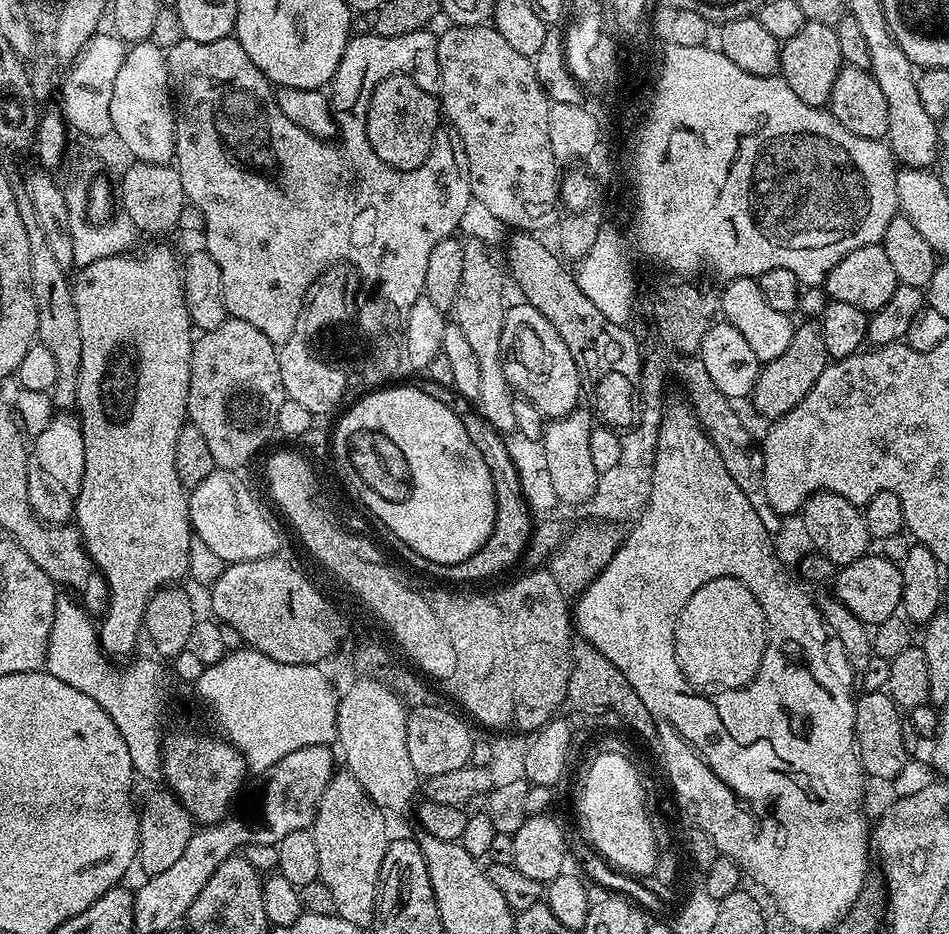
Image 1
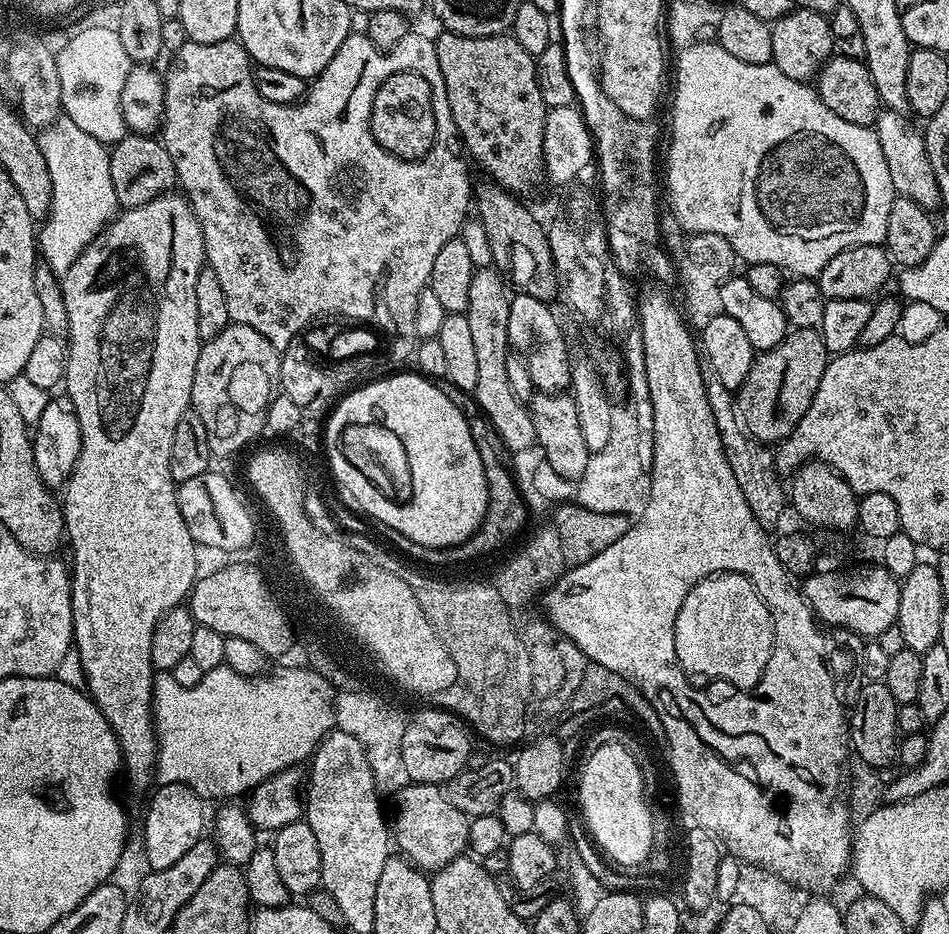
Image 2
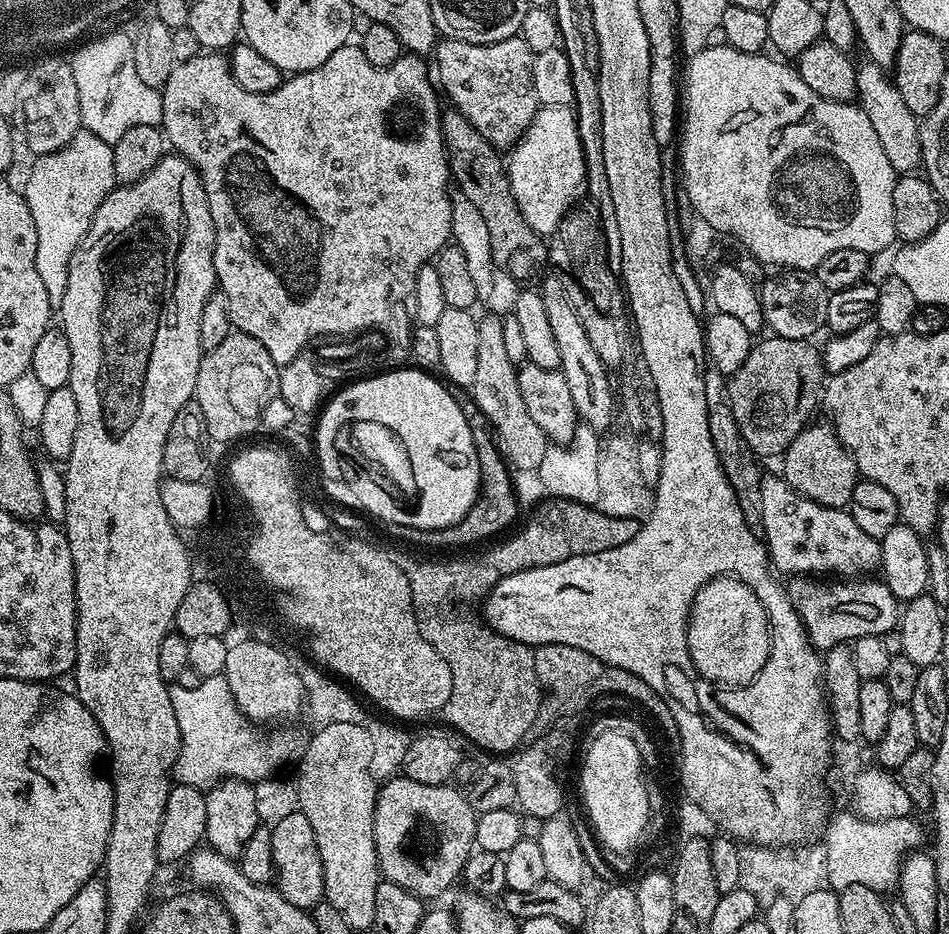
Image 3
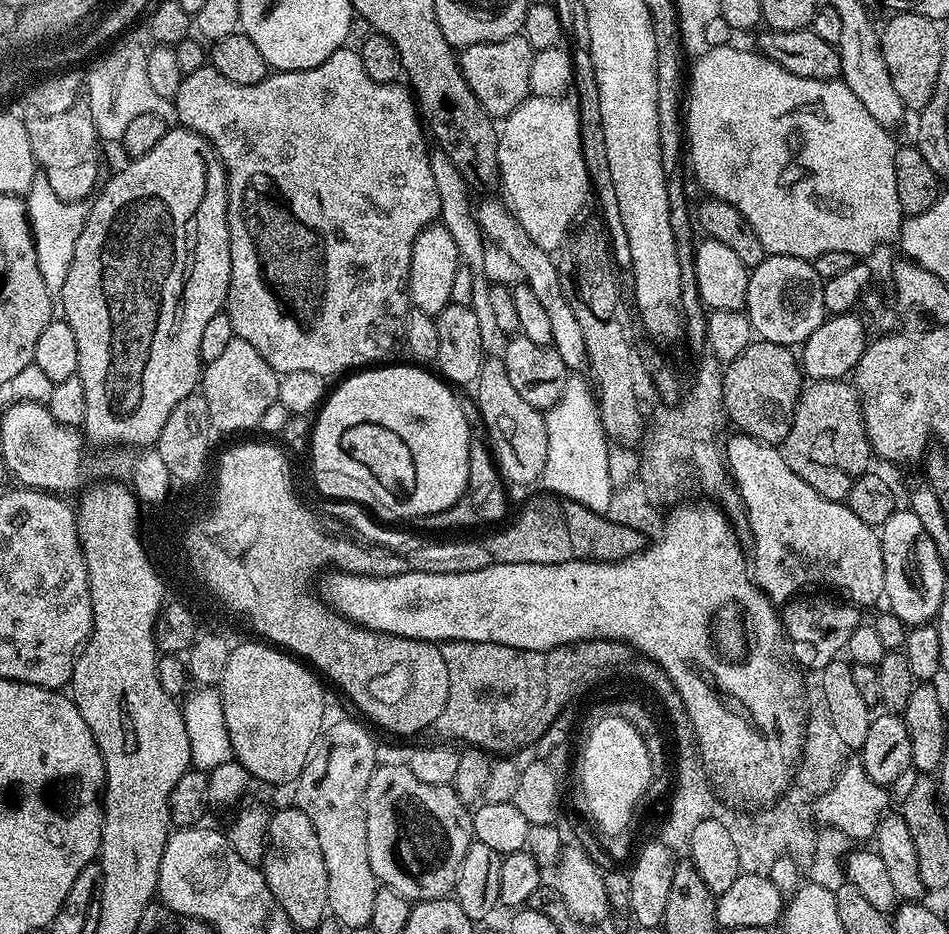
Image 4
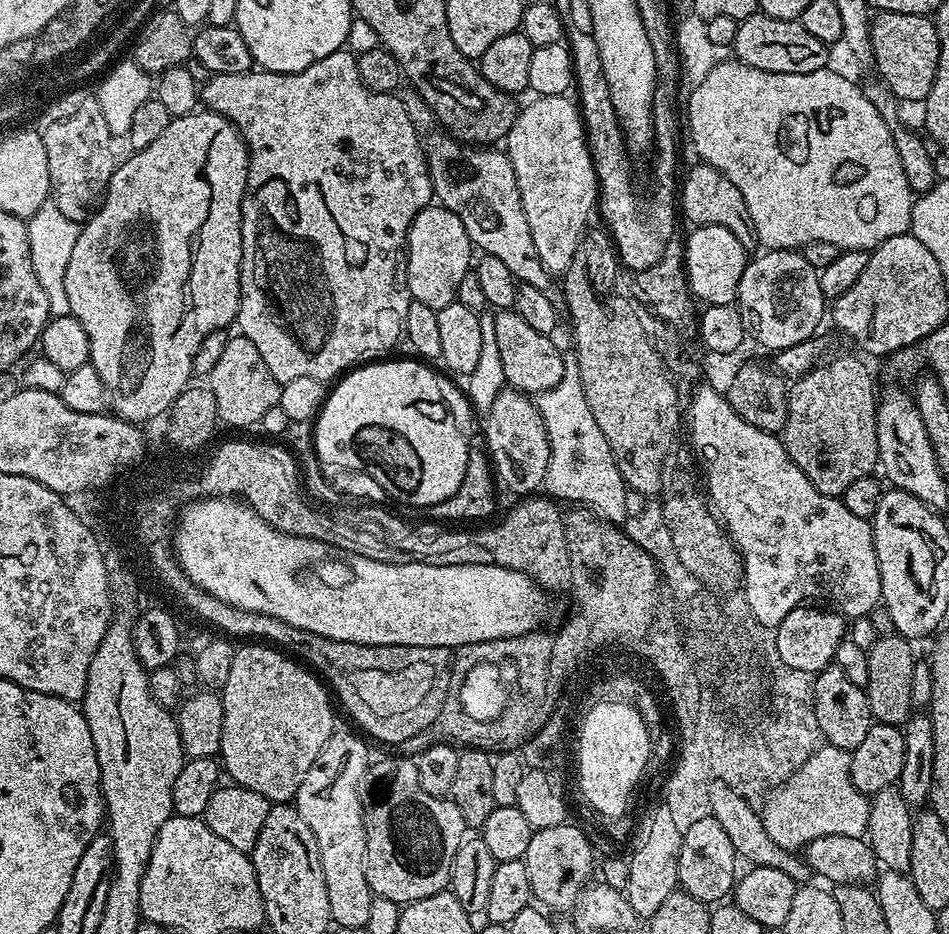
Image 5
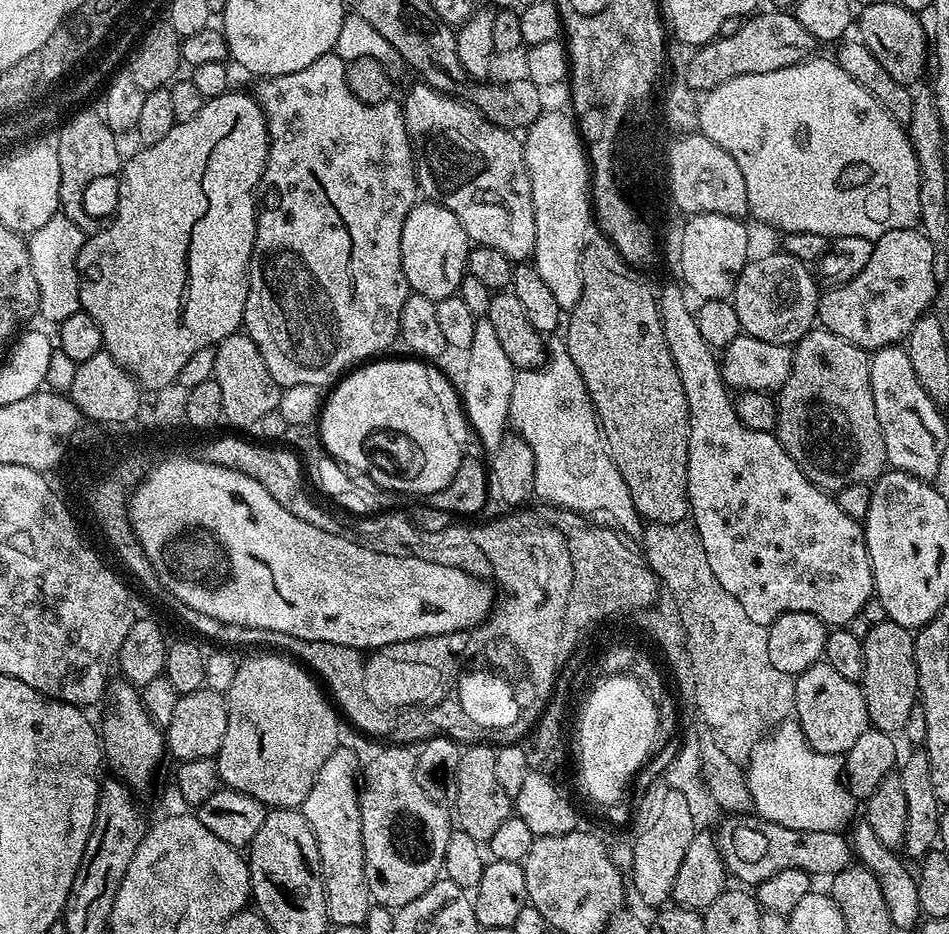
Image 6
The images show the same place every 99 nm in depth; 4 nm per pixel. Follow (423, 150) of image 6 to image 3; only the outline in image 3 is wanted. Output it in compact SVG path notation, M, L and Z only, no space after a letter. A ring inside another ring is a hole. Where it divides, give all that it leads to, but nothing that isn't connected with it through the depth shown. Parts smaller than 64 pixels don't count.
M555 274L545 275L543 280L544 288L539 289L540 297L542 302L546 302L546 315L554 338L558 341L559 371L563 372L566 382L570 385L579 423L585 429L604 434L612 424L612 415L615 412L617 415L618 412L618 400L615 395L612 397L612 384L608 381L609 369L602 362L602 358L598 358L598 350L594 350L594 345L590 343L590 338L582 326L582 318L578 318L566 294L566 286L562 286Z

